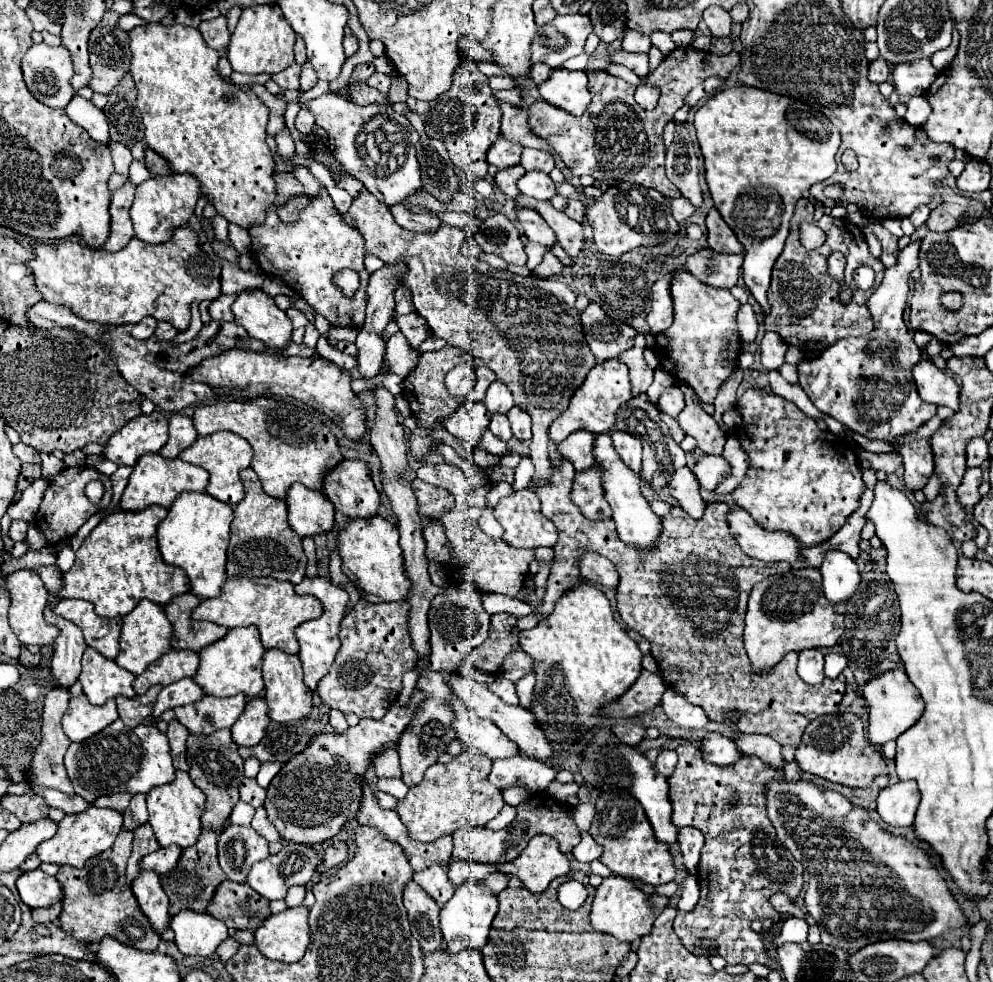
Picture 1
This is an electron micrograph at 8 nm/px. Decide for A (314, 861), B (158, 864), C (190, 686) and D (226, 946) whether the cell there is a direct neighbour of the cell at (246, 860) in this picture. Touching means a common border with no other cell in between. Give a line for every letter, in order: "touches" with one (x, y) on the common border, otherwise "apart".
A: touches (253, 865)
B: apart
C: apart
D: apart

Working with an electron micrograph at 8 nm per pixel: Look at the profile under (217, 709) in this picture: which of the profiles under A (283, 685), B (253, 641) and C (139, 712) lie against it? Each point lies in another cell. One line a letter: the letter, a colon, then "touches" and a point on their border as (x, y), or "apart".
A: apart
B: touches (228, 696)
C: apart

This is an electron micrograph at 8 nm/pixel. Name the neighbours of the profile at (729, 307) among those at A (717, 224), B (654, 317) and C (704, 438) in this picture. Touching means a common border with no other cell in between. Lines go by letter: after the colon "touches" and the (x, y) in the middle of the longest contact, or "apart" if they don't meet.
A: apart
B: touches (672, 307)
C: touches (691, 388)

